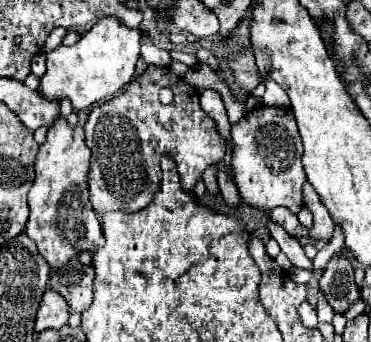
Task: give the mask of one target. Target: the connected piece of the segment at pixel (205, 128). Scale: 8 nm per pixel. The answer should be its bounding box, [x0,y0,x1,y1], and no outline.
[85,66,225,222]

